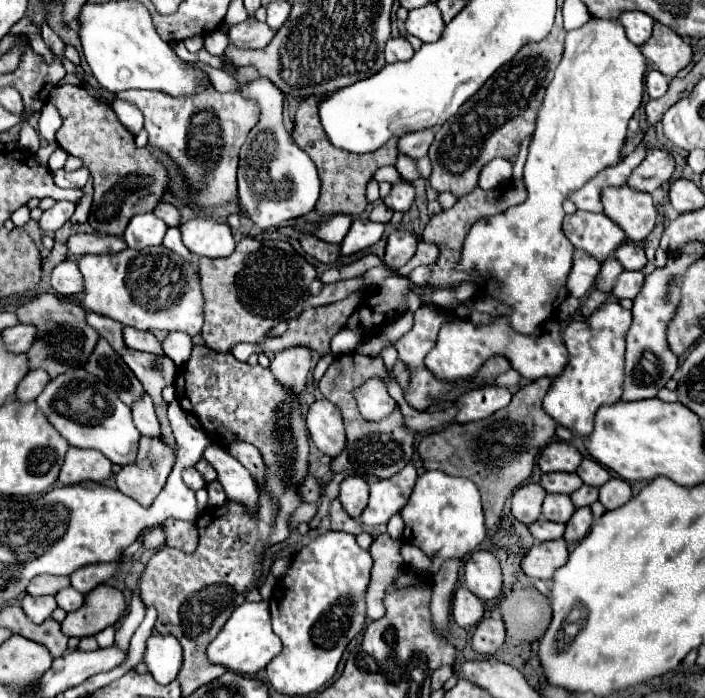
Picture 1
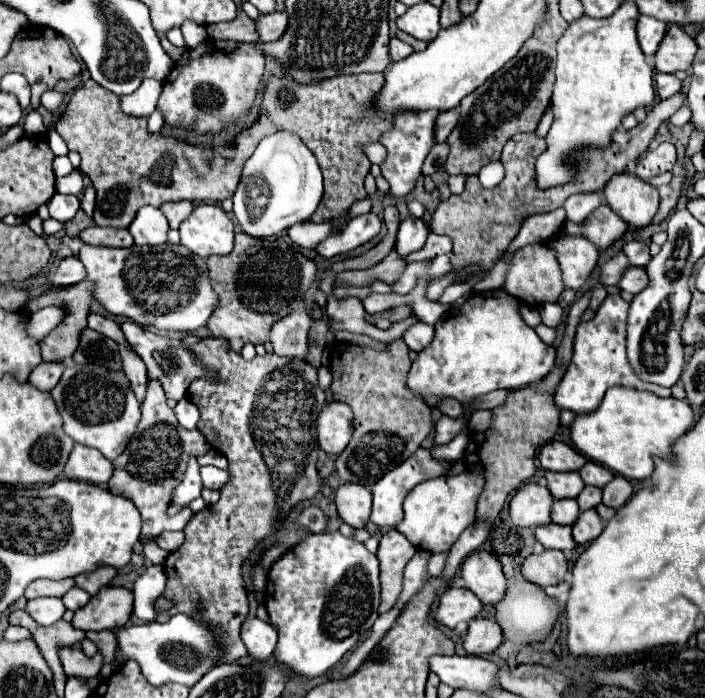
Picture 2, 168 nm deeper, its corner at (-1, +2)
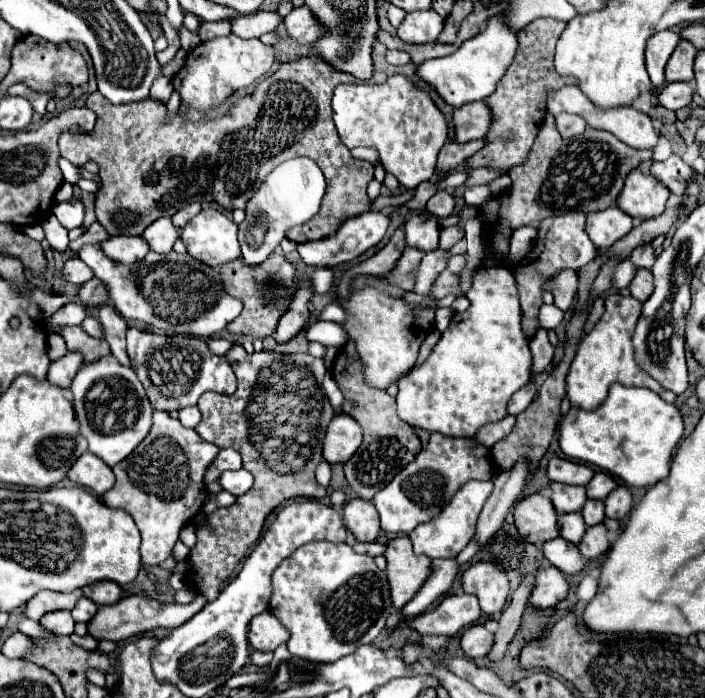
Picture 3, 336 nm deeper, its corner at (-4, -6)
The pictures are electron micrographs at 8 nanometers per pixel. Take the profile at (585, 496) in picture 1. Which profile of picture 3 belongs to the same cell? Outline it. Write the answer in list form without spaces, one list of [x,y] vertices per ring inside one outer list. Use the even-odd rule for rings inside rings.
[[[587,500],[581,510],[581,516],[585,518],[587,526],[599,524],[605,520],[605,504],[601,500]]]

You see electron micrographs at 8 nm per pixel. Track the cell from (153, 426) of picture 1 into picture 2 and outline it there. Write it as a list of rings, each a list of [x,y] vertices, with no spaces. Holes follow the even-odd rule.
[[[124,344],[118,346],[118,352],[120,352],[120,356],[122,356],[122,368],[124,368],[124,372],[126,372],[128,380],[130,380],[130,384],[132,384],[132,390],[134,390],[134,394],[138,396],[138,400],[142,402],[142,398],[144,398],[144,394],[146,394],[146,380],[148,380],[148,376],[146,376],[146,366],[144,366],[144,362],[142,362],[134,352],[130,352]]]

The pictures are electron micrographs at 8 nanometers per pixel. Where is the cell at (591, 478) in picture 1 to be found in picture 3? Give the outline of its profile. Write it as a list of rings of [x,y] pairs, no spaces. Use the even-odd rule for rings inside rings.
[[[597,472],[591,482],[587,484],[587,498],[597,498],[597,500],[605,500],[607,494],[611,490],[615,490],[617,480],[605,472]]]

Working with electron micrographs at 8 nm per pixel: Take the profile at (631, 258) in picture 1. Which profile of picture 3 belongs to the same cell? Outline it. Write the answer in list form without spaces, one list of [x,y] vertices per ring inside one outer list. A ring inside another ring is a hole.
[[[645,244],[645,246],[639,246],[633,250],[631,258],[629,258],[637,268],[651,268],[653,262],[655,262],[655,250],[651,248],[651,244]]]

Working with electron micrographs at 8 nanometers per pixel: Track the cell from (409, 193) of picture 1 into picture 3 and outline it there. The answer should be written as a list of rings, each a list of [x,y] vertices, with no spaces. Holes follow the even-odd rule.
[[[389,76],[385,84],[339,84],[333,94],[333,120],[339,130],[339,138],[347,148],[375,148],[379,152],[381,166],[385,172],[393,174],[401,186],[407,190],[417,188],[423,180],[429,180],[435,174],[435,162],[441,146],[447,142],[447,120],[439,108],[431,102],[429,94],[421,92],[405,76]]]

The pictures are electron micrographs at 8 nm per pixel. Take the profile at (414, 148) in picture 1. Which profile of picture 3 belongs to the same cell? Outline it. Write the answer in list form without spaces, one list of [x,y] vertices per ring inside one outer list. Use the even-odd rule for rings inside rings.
[[[471,102],[453,112],[455,142],[471,142],[483,138],[487,128],[491,128],[491,112],[485,102]]]

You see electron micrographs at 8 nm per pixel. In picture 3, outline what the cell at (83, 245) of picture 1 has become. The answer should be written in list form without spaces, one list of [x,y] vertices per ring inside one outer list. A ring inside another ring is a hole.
[[[111,236],[103,244],[103,252],[117,262],[131,264],[143,260],[149,252],[149,246],[147,242],[143,242],[141,236]]]

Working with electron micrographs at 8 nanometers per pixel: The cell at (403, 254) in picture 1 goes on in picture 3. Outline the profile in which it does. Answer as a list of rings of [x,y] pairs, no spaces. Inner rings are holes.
[[[423,214],[411,216],[405,226],[407,246],[419,248],[423,252],[433,252],[439,246],[439,224],[433,218],[425,218]]]

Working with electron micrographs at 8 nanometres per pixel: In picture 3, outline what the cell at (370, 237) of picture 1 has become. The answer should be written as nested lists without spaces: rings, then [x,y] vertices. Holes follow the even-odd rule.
[[[365,212],[361,214],[359,218],[353,218],[353,220],[347,220],[341,228],[339,228],[339,234],[333,234],[331,238],[323,238],[319,242],[305,242],[305,244],[299,244],[297,246],[297,252],[301,254],[303,262],[309,264],[309,266],[325,266],[325,268],[331,268],[335,264],[341,264],[341,262],[349,262],[357,256],[361,256],[363,252],[367,252],[369,248],[373,248],[375,244],[379,244],[387,232],[387,226],[389,226],[389,218],[381,212]]]

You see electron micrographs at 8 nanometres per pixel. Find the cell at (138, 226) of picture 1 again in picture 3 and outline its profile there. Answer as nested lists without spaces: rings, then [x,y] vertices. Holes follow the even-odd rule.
[[[159,218],[151,226],[145,228],[143,238],[151,250],[155,250],[159,254],[167,254],[173,250],[173,244],[179,238],[179,234],[177,234],[175,226],[171,224],[171,218]]]

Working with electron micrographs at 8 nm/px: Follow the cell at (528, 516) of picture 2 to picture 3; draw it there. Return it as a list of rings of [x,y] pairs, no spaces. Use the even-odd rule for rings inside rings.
[[[531,494],[515,506],[515,526],[523,540],[543,544],[559,536],[553,502],[541,494]]]

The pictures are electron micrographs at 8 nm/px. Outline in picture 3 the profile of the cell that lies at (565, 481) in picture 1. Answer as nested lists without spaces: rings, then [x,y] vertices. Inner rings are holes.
[[[553,482],[551,484],[551,500],[553,506],[559,514],[565,512],[579,512],[583,508],[583,502],[587,500],[585,496],[585,488],[583,486],[569,486],[569,484],[559,484]]]

